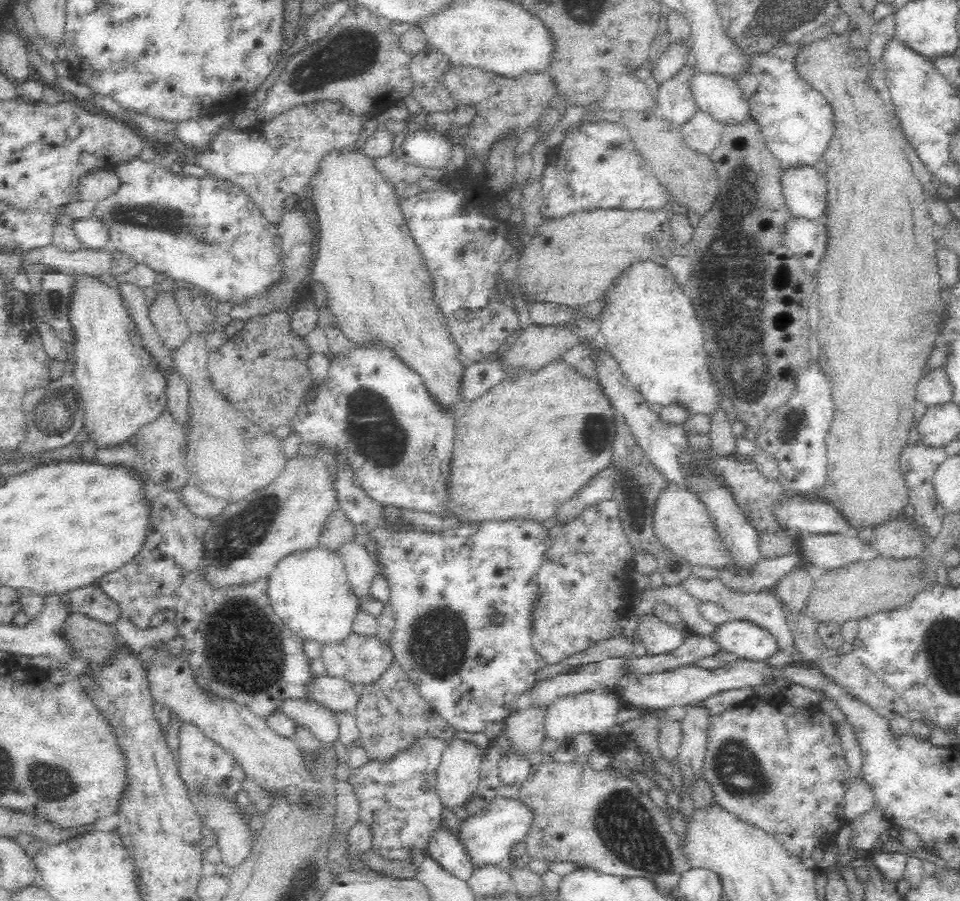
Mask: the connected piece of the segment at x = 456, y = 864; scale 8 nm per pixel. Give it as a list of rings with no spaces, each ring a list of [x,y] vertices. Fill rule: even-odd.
[[[438,820],[428,836],[427,849],[440,865],[450,871],[452,875],[459,876],[465,881],[475,870],[472,864],[469,864],[468,857],[464,855],[464,849],[460,844],[458,835],[454,834],[444,820]]]

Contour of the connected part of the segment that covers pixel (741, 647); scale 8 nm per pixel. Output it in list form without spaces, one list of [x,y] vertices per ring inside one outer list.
[[[734,619],[717,626],[713,638],[724,651],[734,654],[737,659],[766,661],[784,651],[770,630],[746,620]]]

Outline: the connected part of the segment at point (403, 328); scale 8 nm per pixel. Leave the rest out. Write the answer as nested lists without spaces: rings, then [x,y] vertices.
[[[355,144],[344,146],[344,148],[330,148],[328,152],[324,152],[324,156],[320,156],[320,159],[320,161],[317,161],[316,169],[313,170],[313,176],[309,177],[308,181],[310,194],[312,194],[312,206],[314,206],[314,214],[316,214],[316,224],[318,224],[318,230],[316,230],[318,232],[318,248],[316,248],[316,258],[314,258],[310,267],[309,276],[312,280],[324,284],[327,310],[334,314],[334,321],[341,326],[350,342],[359,341],[359,344],[362,344],[362,340],[372,340],[373,337],[375,337],[375,340],[385,342],[412,370],[415,370],[422,377],[428,392],[431,392],[440,404],[456,404],[460,401],[458,388],[461,380],[460,376],[462,376],[465,368],[460,364],[460,352],[454,345],[452,337],[448,334],[448,329],[445,328],[444,318],[441,318],[440,310],[432,303],[432,279],[429,278],[421,252],[408,228],[401,201],[394,189],[395,182],[390,181],[388,175],[382,173],[382,170],[376,167],[374,157],[368,156],[360,148],[356,148]]]

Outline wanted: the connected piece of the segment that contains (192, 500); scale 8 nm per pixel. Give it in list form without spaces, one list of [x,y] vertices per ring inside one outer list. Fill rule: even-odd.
[[[187,482],[178,490],[182,505],[188,509],[194,516],[211,519],[222,512],[222,508],[228,503],[226,500],[220,500],[205,495],[192,482]]]

